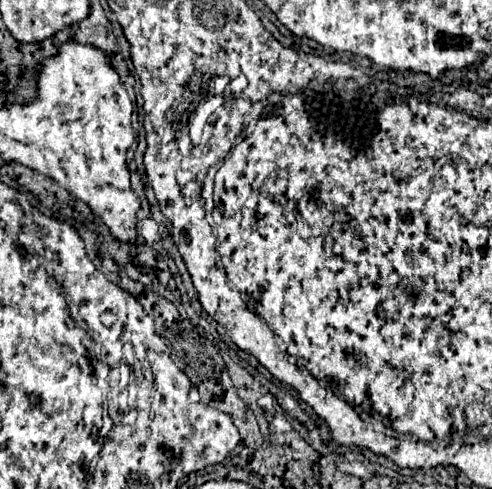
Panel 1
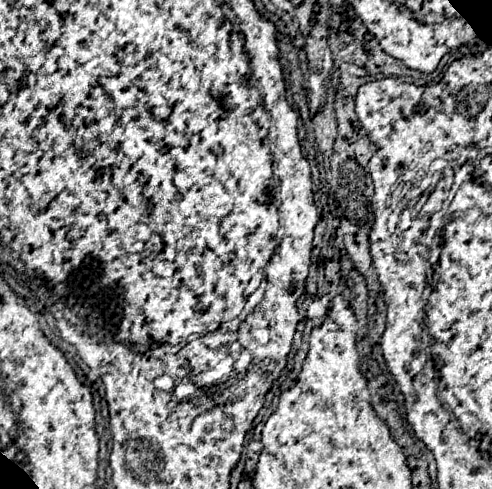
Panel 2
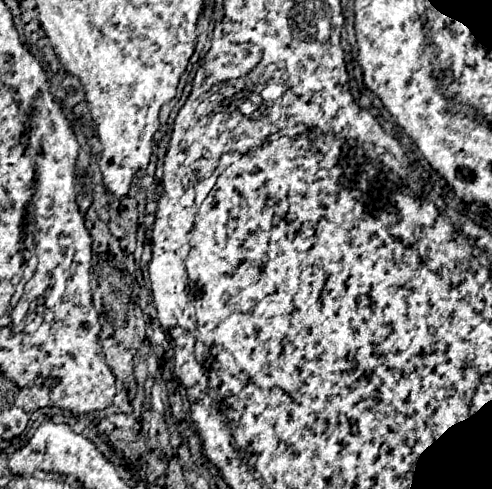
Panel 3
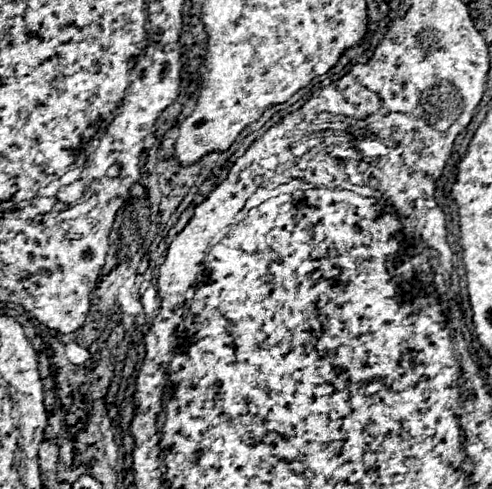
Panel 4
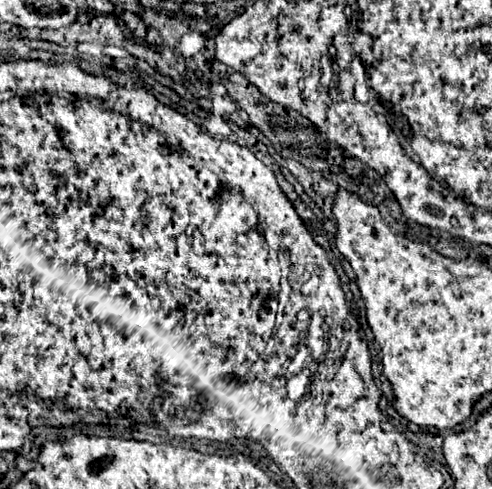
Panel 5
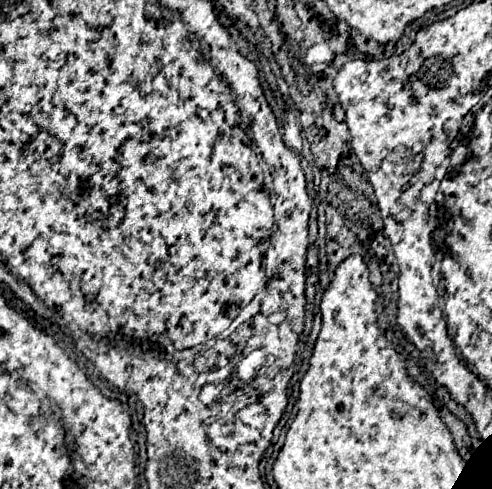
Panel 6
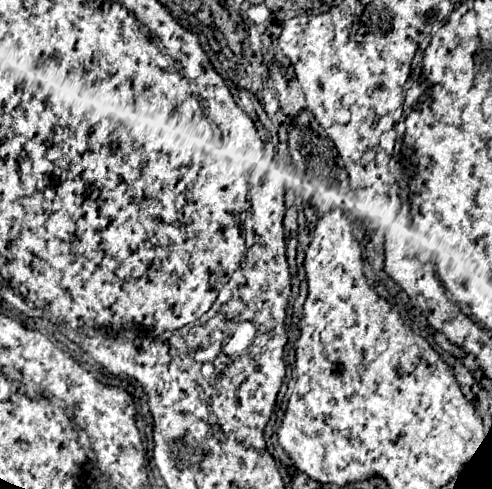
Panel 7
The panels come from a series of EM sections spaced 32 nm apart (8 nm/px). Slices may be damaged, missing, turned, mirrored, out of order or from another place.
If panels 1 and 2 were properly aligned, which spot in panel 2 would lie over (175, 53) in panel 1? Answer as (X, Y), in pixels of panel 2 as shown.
(198, 443)

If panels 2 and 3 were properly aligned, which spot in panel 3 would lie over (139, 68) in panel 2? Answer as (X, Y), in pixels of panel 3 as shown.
(333, 410)

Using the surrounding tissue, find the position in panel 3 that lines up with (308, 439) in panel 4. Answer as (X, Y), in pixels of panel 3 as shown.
(368, 375)

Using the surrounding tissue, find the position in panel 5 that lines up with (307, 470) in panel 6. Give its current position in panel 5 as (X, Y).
(422, 389)

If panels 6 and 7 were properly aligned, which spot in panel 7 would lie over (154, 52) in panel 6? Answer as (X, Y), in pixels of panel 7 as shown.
(97, 36)

